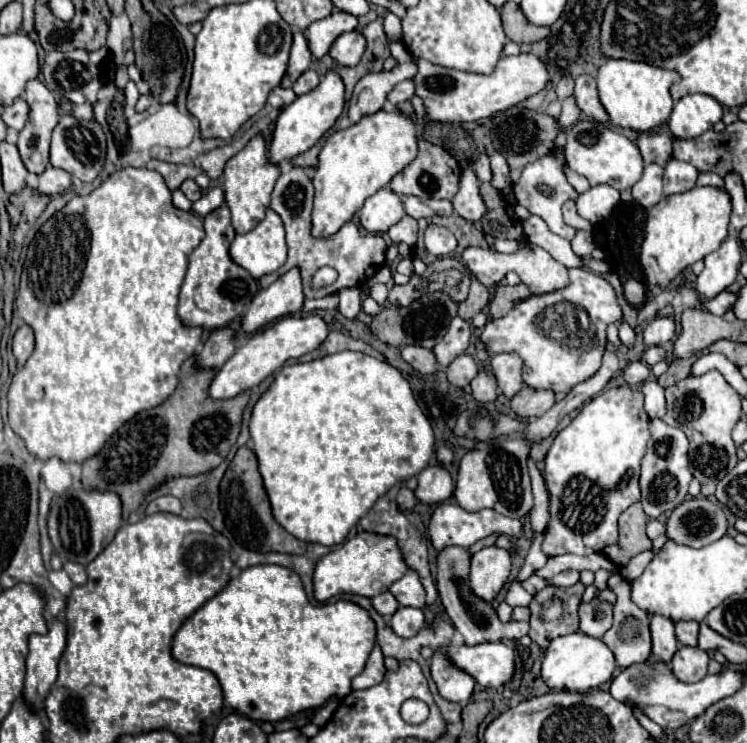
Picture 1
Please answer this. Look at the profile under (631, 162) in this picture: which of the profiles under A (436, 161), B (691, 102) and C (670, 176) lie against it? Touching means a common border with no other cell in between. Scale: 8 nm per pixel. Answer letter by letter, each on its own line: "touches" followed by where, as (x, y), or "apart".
A: apart
B: apart
C: apart

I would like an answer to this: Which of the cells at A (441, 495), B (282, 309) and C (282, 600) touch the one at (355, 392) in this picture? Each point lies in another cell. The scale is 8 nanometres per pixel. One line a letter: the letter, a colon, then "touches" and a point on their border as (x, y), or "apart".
A: touches (423, 469)
B: apart
C: apart

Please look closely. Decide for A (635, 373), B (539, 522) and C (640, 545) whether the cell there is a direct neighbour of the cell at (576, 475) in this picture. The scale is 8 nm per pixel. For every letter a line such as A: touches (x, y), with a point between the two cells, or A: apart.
A: touches (630, 386)
B: touches (548, 498)
C: touches (618, 525)

